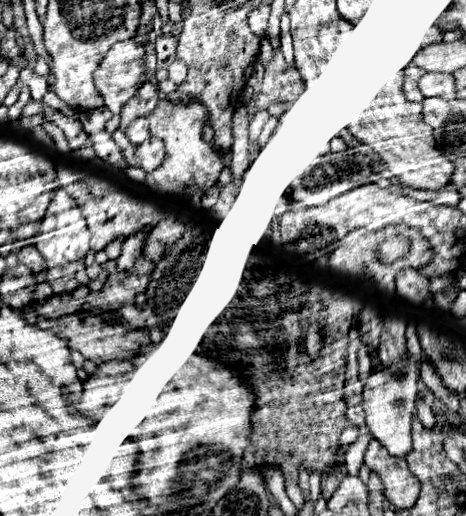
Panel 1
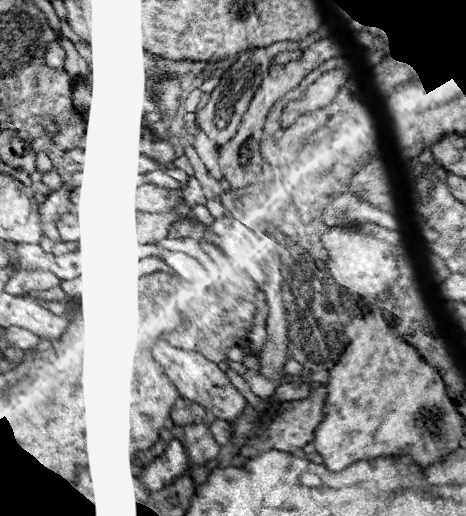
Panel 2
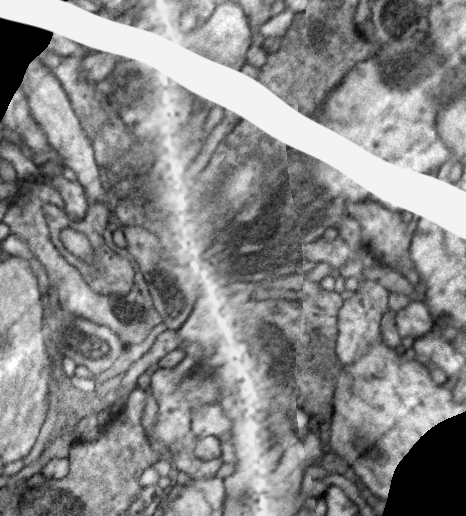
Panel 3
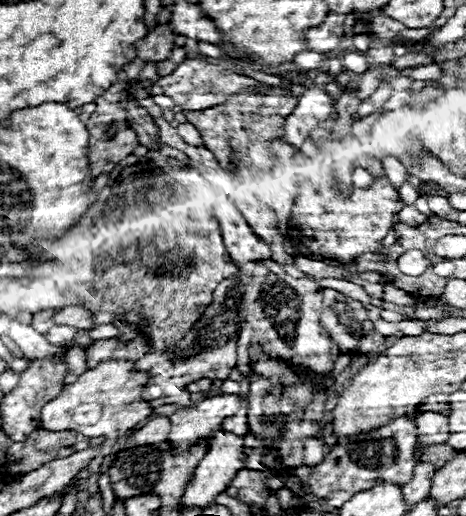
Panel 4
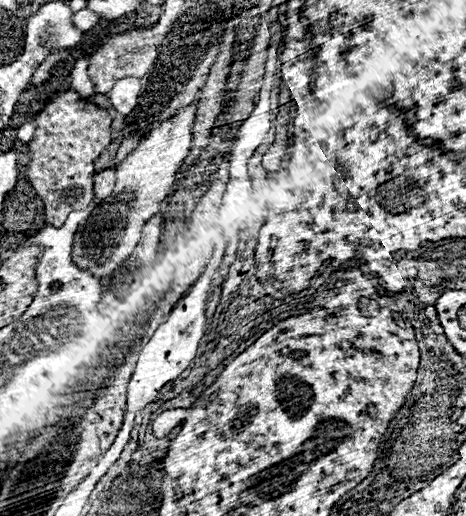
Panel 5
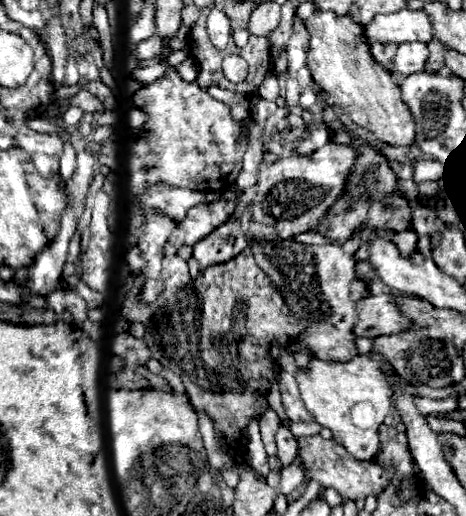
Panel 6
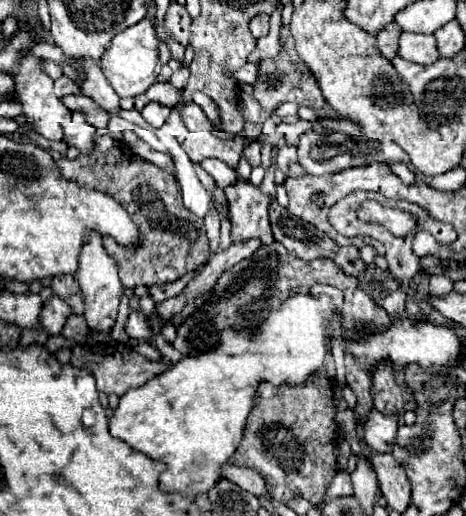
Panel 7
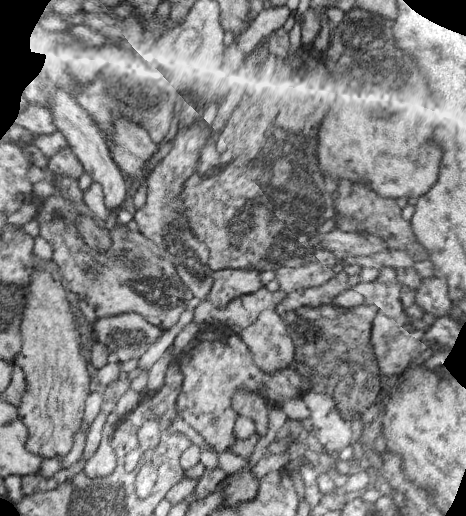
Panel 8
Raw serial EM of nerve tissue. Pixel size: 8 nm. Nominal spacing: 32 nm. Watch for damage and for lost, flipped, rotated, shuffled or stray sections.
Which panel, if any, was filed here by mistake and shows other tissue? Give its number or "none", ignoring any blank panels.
5

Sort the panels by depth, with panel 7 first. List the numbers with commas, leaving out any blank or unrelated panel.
7, 2, 3, 1, 8, 4, 6

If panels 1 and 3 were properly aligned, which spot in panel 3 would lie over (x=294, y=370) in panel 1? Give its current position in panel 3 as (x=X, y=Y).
(x=275, y=167)

